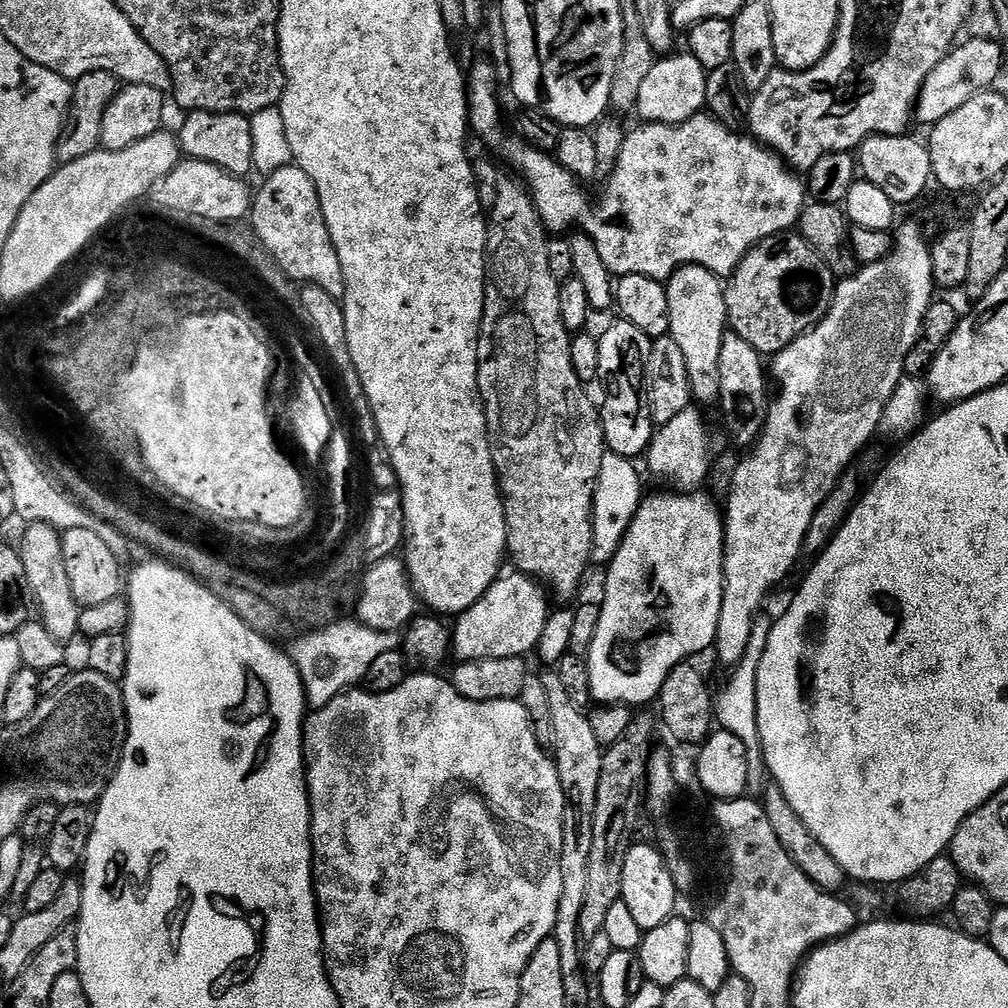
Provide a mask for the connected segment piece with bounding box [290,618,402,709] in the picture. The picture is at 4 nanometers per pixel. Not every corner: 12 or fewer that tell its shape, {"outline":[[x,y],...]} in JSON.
{"outline":[[341,618],[293,642],[307,703],[324,708],[402,644]]}

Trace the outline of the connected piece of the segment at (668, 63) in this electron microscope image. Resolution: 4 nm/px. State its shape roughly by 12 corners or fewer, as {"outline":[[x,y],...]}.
{"outline":[[691,54],[657,59],[634,109],[649,124],[705,111],[708,73]]}

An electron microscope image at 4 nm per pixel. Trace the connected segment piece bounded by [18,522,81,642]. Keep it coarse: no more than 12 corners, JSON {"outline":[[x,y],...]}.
{"outline":[[29,523],[18,551],[43,628],[77,639],[70,590],[61,535]]}

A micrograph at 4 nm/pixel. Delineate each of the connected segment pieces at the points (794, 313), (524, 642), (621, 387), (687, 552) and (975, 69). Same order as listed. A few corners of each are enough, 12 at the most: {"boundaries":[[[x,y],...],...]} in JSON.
{"boundaries":[[[798,234],[759,240],[724,284],[728,328],[771,358],[837,283]],[[515,570],[455,617],[457,661],[535,653],[550,596]],[[628,320],[598,336],[607,451],[643,457],[653,337]],[[641,499],[608,561],[597,705],[648,706],[713,647],[724,518]],[[995,39],[953,47],[930,70],[914,116],[942,122],[1000,76]]]}

